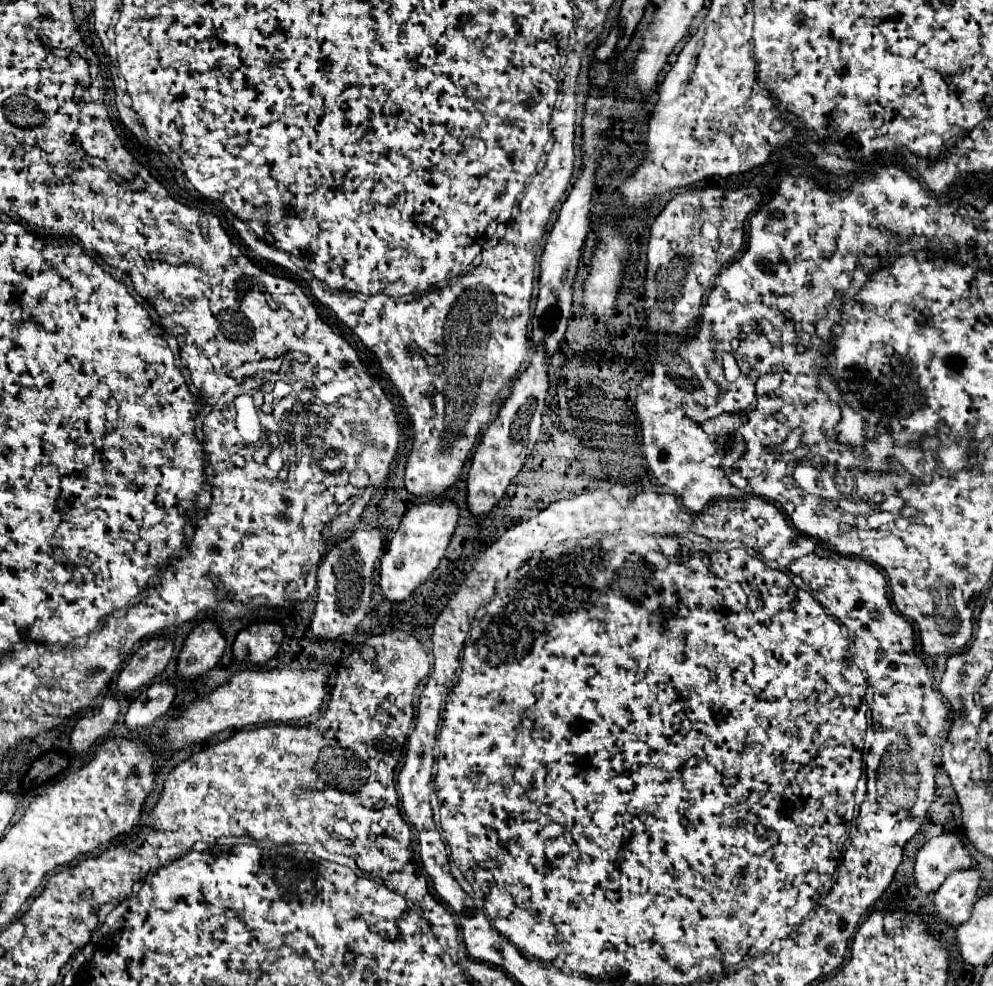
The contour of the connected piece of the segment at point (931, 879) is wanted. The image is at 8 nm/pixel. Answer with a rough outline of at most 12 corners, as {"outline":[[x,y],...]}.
{"outline":[[956,835],[932,837],[916,853],[916,887],[930,895],[950,873],[970,869]]}

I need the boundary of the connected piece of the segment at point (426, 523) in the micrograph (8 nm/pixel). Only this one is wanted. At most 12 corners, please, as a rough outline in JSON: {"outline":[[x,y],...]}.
{"outline":[[412,505],[380,561],[380,591],[406,601],[446,553],[458,507]]}

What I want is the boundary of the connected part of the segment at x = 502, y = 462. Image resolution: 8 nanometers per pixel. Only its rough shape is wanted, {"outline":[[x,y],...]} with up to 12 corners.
{"outline":[[542,347],[482,435],[466,505],[484,519],[524,467],[542,425]]}

